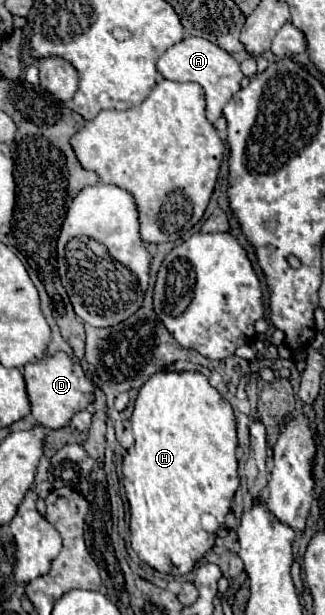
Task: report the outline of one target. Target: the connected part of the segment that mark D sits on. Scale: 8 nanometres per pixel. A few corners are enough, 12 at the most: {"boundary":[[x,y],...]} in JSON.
{"boundary":[[63,352],[23,368],[31,416],[59,430],[93,400]]}

